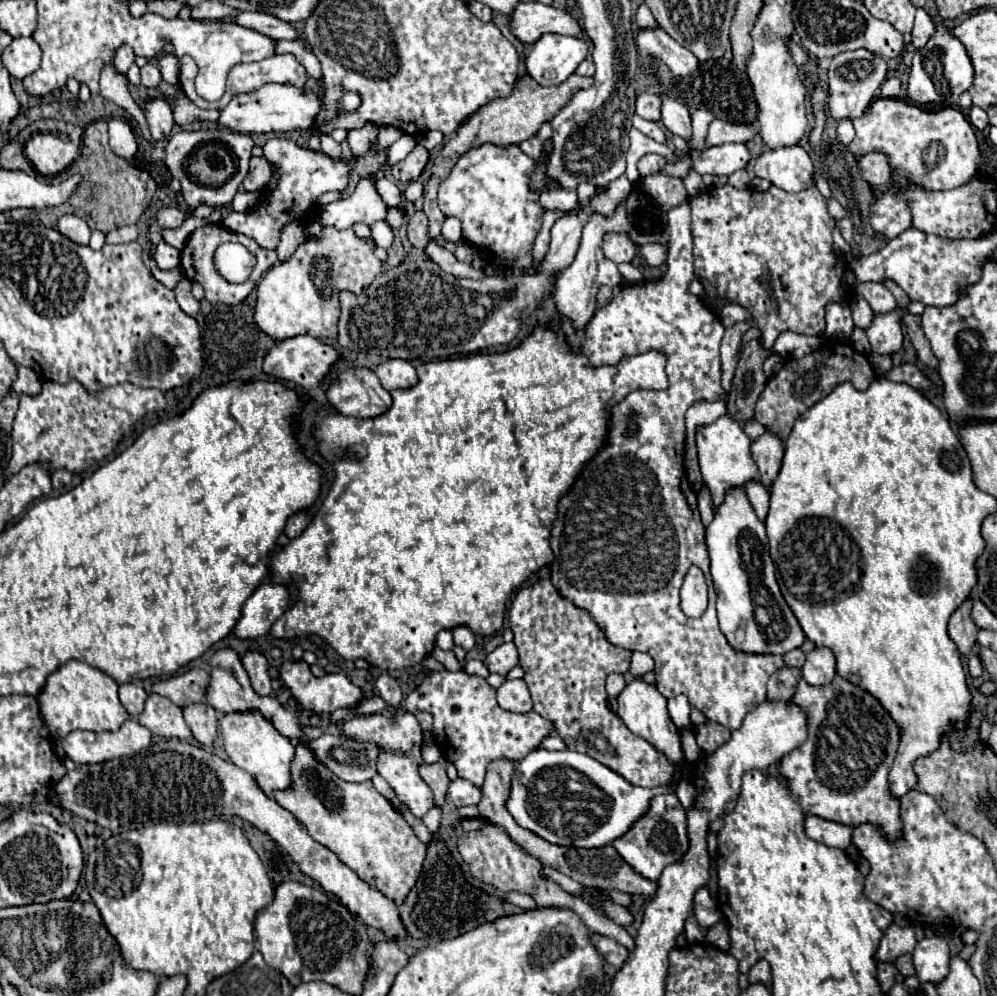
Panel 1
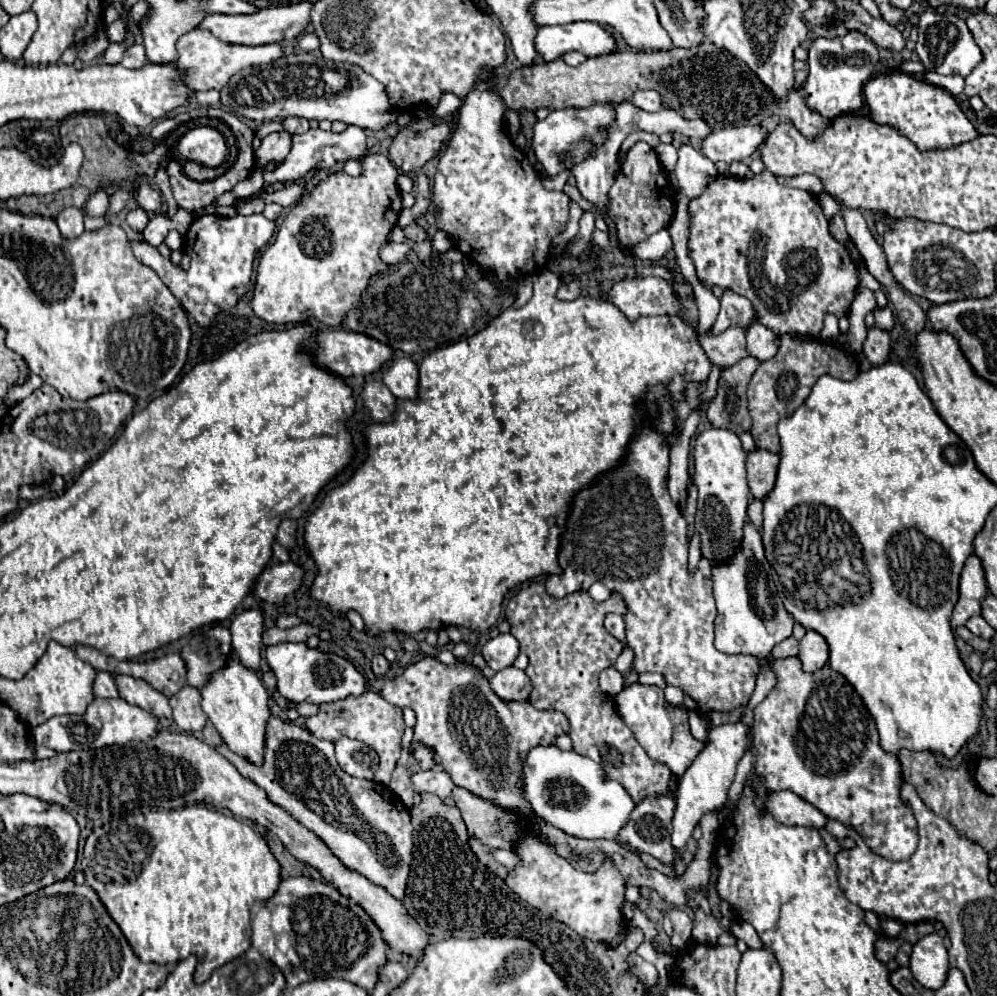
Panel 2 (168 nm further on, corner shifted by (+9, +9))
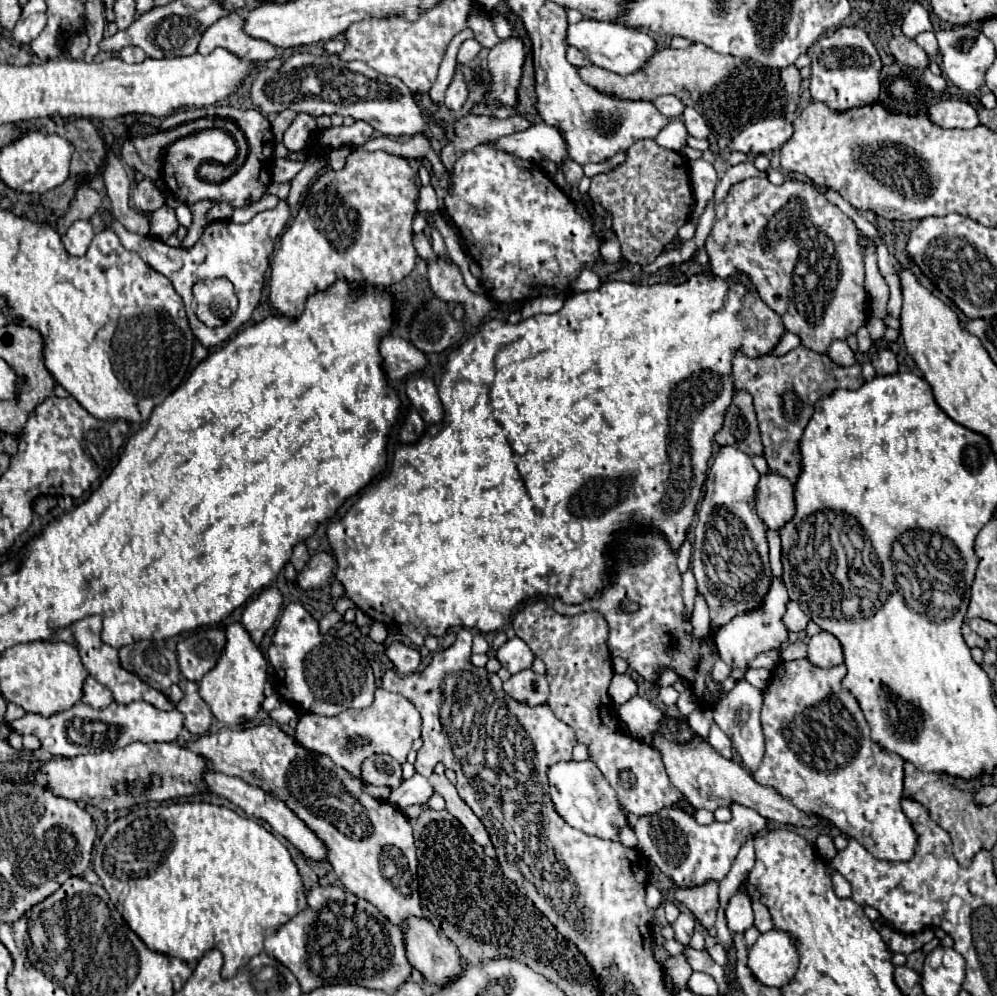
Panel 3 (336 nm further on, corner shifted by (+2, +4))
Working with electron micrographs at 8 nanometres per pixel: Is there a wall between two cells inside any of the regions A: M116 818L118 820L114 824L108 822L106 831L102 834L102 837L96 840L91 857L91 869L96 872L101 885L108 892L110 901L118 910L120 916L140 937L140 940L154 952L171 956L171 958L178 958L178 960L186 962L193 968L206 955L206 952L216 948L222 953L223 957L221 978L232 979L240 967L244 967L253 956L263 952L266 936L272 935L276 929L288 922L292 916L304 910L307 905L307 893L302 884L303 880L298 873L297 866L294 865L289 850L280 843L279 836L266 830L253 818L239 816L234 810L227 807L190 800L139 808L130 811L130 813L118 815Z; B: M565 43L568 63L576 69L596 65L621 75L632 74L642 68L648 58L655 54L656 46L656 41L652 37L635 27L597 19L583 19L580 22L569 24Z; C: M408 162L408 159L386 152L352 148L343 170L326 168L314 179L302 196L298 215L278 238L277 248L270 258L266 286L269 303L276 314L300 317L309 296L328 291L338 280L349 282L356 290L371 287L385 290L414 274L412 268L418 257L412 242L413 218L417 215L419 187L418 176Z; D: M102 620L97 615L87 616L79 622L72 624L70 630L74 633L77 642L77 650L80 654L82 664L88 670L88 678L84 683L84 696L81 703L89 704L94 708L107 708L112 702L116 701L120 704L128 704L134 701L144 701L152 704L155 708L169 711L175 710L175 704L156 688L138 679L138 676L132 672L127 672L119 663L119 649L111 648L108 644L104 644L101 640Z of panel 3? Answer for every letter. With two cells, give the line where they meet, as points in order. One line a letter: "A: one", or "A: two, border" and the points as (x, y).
A: one
B: two, border (567, 47), (575, 47), (591, 64)
C: one
D: two, border (88, 675), (93, 676), (105, 685), (110, 690), (114, 700)

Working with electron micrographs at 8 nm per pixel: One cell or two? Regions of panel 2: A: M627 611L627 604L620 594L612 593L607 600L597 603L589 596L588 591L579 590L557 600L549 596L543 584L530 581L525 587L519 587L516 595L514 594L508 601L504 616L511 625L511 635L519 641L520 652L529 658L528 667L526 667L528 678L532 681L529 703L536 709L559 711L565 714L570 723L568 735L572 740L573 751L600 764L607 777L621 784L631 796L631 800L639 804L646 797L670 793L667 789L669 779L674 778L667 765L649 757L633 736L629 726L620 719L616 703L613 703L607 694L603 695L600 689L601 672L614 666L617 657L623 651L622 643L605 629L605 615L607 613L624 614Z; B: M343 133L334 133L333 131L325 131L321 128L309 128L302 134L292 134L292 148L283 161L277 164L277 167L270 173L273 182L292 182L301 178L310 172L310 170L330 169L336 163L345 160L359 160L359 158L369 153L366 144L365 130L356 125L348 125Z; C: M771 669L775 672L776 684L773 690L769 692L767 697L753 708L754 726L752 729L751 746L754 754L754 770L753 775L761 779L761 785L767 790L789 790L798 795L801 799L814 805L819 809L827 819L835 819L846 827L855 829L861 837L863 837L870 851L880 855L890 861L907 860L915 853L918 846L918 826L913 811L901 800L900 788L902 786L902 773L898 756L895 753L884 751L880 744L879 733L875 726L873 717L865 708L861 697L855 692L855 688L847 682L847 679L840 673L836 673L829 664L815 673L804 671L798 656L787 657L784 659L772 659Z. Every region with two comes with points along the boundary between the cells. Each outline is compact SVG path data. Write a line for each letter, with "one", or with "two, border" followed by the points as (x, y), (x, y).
A: one
B: one
C: one

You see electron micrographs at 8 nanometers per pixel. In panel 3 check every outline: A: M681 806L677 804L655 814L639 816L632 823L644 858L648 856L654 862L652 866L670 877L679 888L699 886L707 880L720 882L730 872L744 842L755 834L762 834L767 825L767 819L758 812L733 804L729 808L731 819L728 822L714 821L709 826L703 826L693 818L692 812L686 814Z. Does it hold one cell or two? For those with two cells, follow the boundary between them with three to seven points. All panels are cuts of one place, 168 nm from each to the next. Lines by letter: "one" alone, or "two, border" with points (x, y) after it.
A: one

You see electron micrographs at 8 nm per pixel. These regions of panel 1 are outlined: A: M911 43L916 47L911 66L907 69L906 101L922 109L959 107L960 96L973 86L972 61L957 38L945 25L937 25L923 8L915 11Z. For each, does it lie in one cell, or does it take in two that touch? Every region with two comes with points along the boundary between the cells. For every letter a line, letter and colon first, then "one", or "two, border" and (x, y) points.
A: two, border (937, 25), (933, 36), (922, 47), (916, 49)

